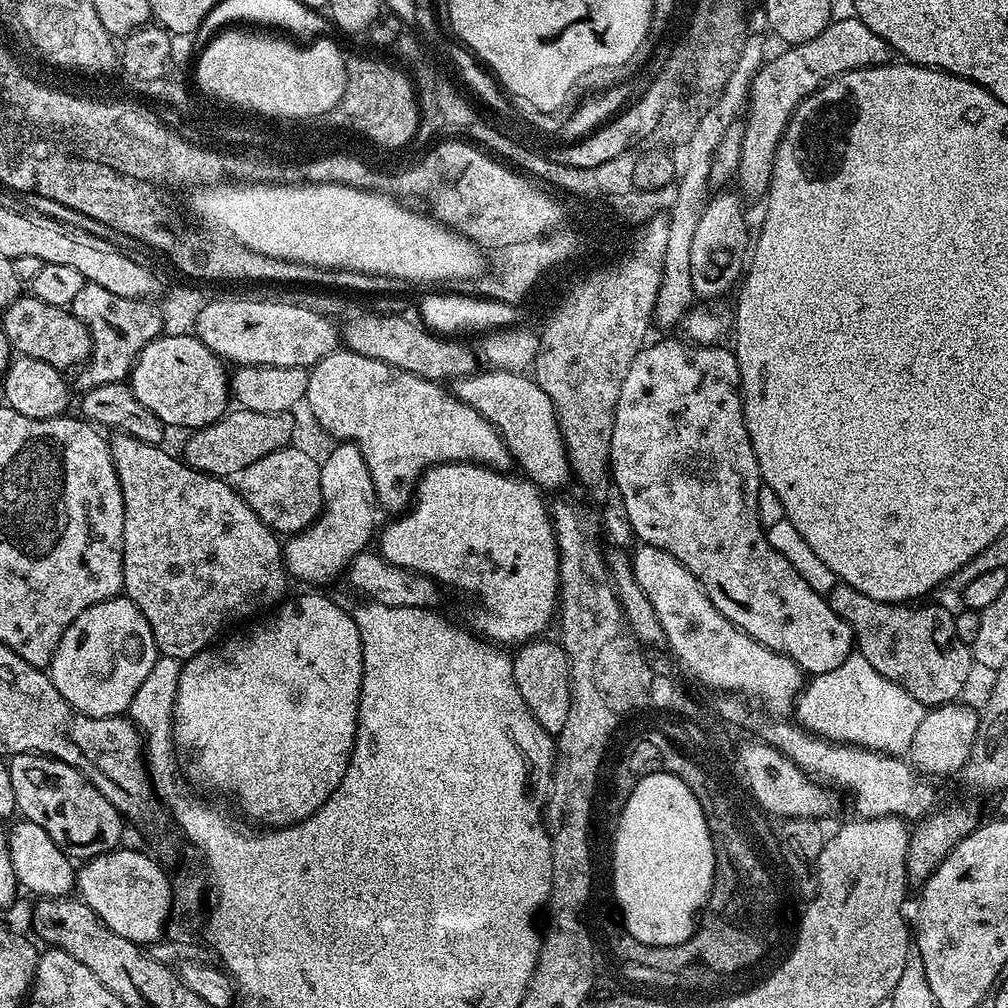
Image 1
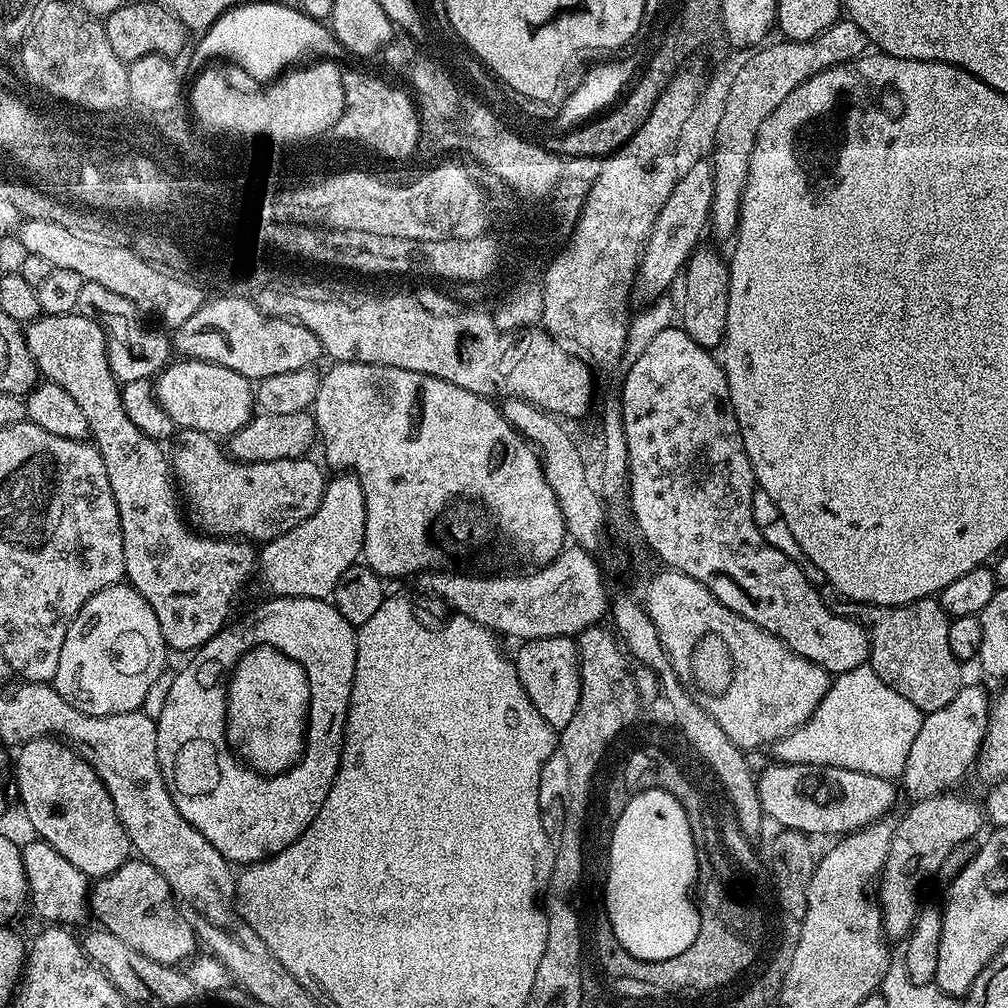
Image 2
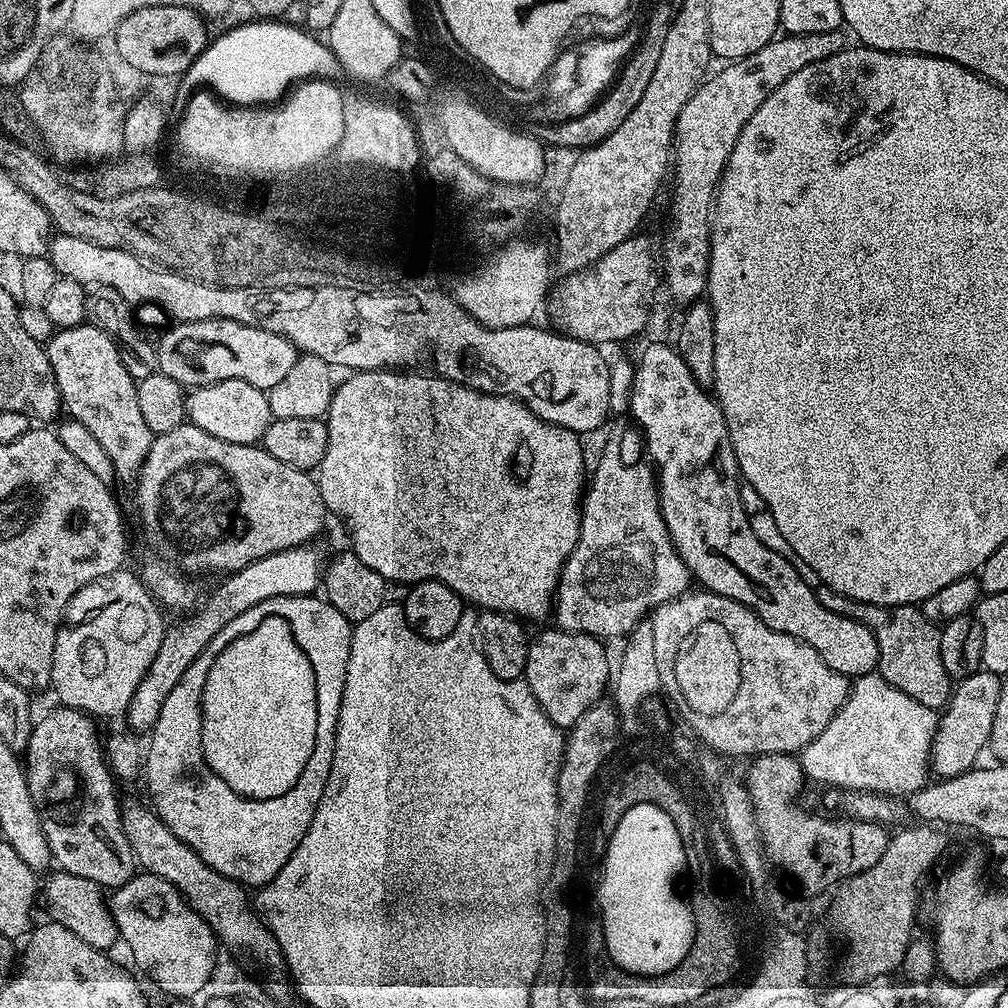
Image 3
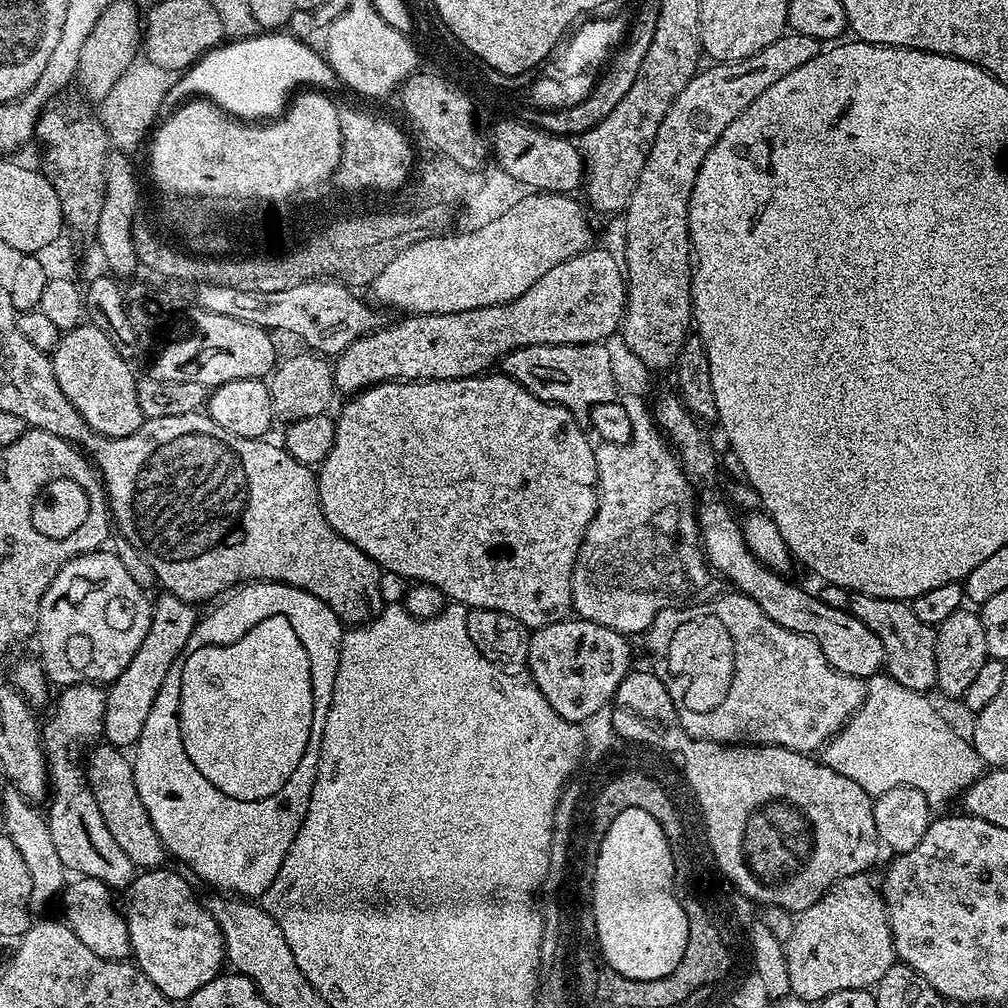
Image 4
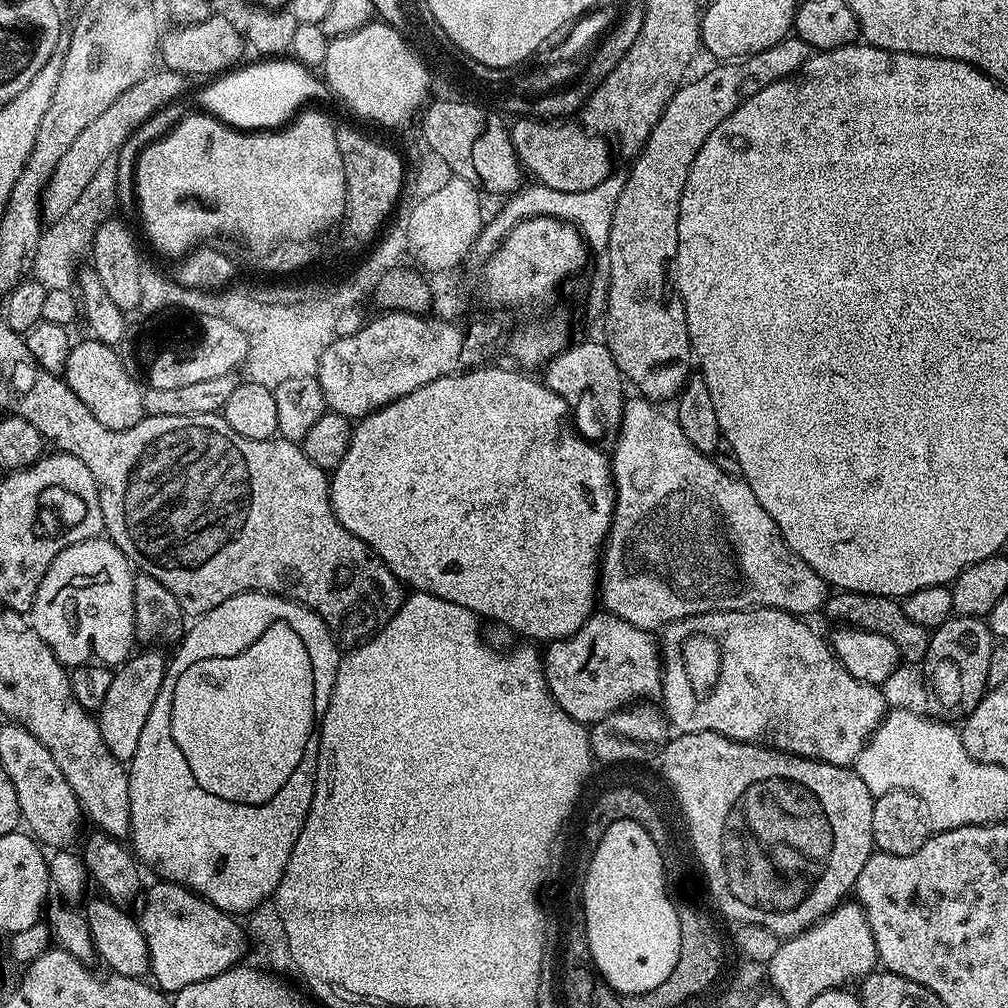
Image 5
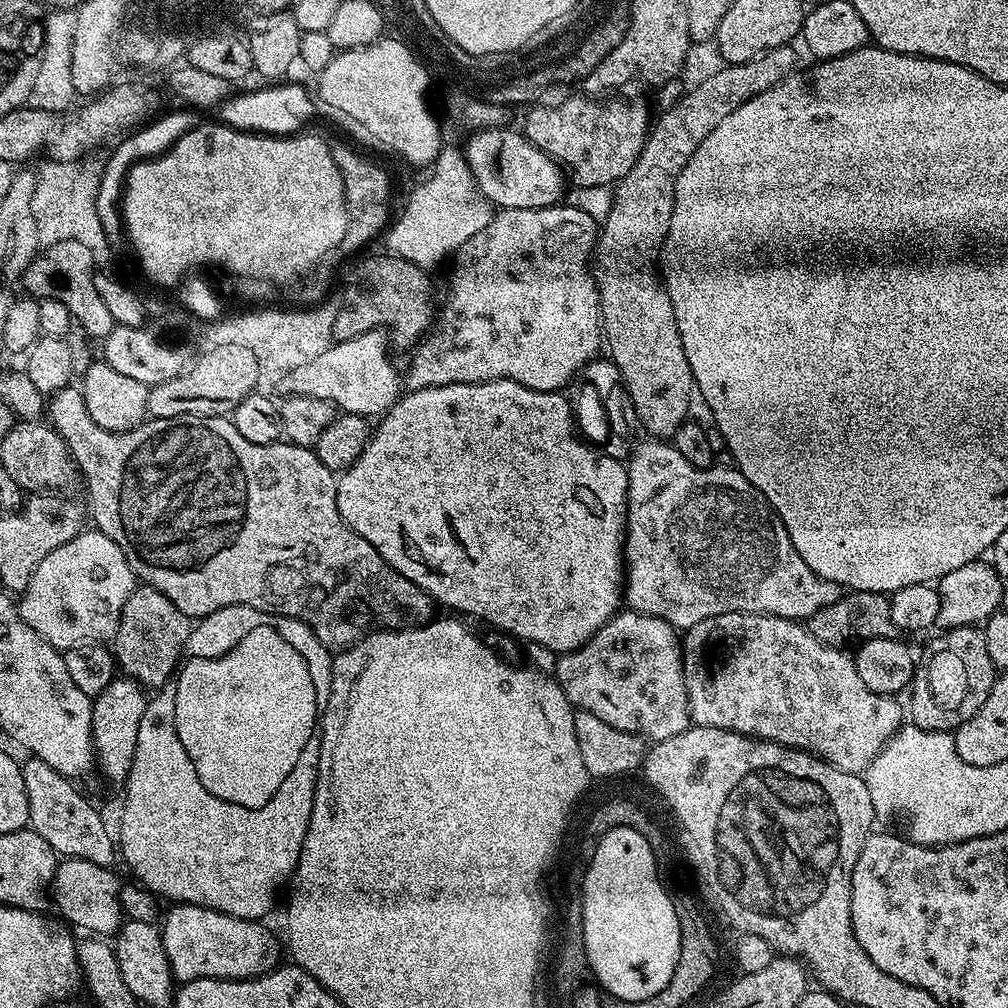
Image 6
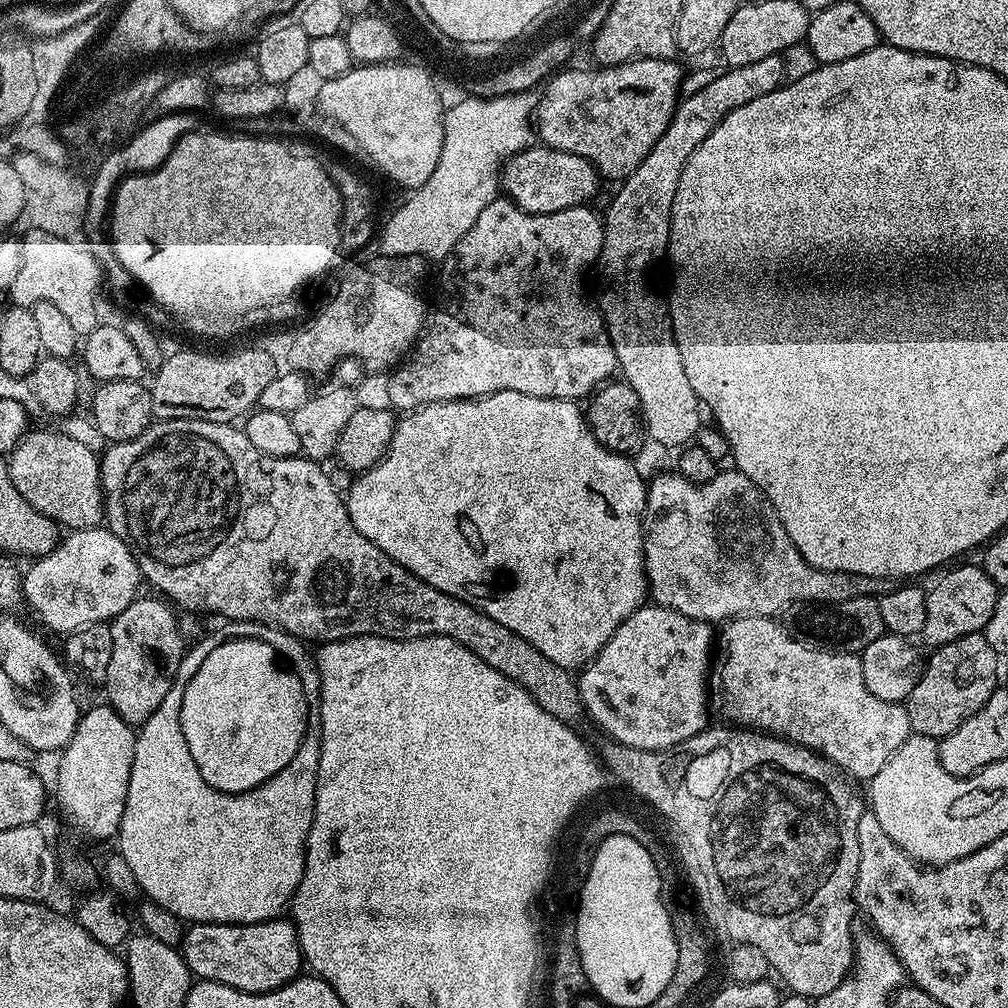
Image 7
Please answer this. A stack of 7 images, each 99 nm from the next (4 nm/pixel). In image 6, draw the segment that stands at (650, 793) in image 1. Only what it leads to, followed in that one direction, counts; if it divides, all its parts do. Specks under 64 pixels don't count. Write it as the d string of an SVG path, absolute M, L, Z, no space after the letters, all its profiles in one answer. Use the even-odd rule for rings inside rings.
M636 832L611 833L605 839L604 845L597 850L596 864L592 864L588 872L588 897L584 899L584 925L588 927L590 966L596 968L598 978L606 985L606 990L612 991L618 998L646 998L651 992L660 988L660 983L668 976L670 962L676 960L676 941L680 938L680 924L668 891L657 875L656 863L653 862L652 855L648 854L644 840L638 839Z

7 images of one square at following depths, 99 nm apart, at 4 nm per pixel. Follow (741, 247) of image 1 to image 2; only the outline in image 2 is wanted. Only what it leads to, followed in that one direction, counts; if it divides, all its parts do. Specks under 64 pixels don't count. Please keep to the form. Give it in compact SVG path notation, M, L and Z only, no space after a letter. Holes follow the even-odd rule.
M704 246L697 247L696 251L688 257L688 263L682 273L682 284L684 280L684 305L678 308L678 320L686 334L698 346L709 350L716 350L723 345L726 334L726 306L728 305L728 260L720 257L716 252L707 252Z

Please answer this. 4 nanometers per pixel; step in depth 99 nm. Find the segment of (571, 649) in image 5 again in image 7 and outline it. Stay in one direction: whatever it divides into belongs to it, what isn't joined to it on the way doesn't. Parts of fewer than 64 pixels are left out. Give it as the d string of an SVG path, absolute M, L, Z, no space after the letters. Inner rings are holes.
M645 606L638 609L630 618L614 630L614 634L604 643L600 653L584 665L578 672L578 683L580 685L580 703L583 711L592 715L592 720L608 735L615 743L625 744L627 748L637 748L638 750L650 750L657 752L663 748L673 748L676 744L686 742L691 736L699 736L704 729L709 727L708 720L708 659L712 656L712 628L713 625L706 620L695 620L686 614L678 614L669 608L659 606Z

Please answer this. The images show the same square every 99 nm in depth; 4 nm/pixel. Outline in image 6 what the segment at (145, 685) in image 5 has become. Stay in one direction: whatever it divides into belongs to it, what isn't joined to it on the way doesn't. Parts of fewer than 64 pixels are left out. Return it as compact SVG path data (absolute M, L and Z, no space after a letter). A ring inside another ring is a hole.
M113 678L106 690L92 702L92 746L96 750L98 768L101 768L117 786L123 785L134 762L134 746L138 746L138 726L142 726L142 714L149 697L136 681Z

